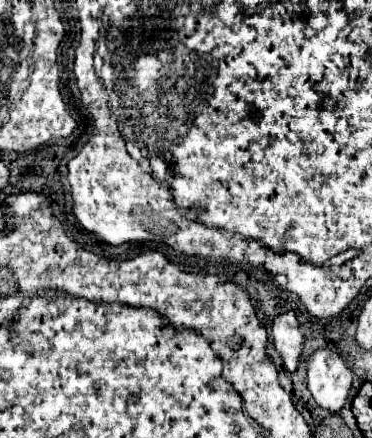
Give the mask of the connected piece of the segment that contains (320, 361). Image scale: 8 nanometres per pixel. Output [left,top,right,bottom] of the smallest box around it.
[307,349,353,413]

